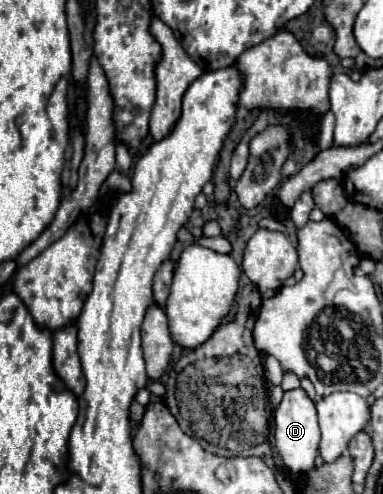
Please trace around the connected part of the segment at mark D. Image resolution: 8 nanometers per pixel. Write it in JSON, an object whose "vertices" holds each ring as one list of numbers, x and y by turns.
{"vertices":[[303,388,287,390,283,394,283,400,275,408,275,448,279,456,283,458,285,466,291,472,309,472,313,468,317,446,319,446,319,424,317,424,317,408,315,402,309,398,309,394]]}

